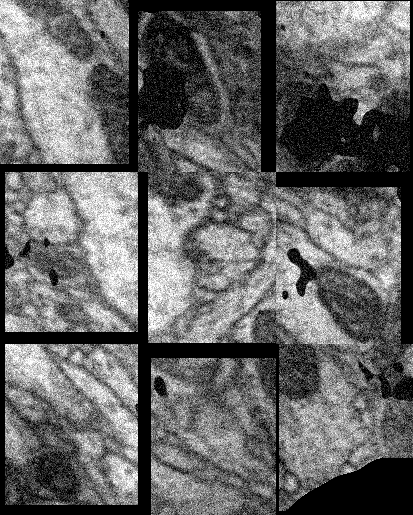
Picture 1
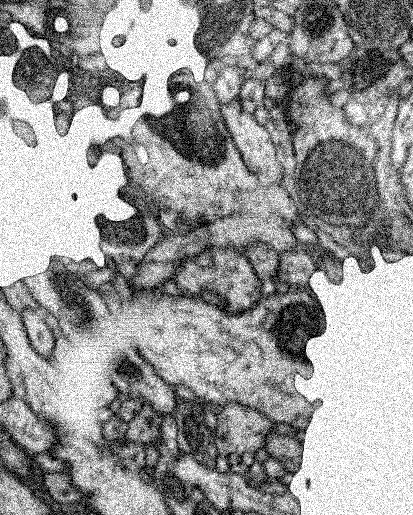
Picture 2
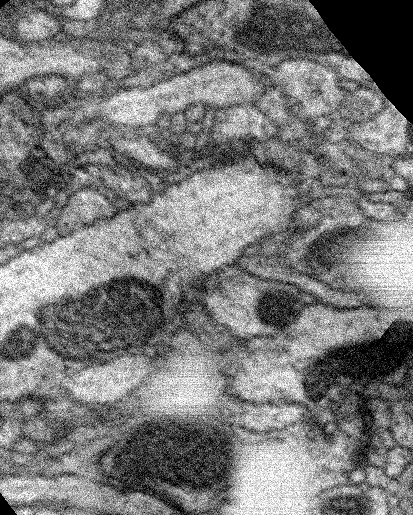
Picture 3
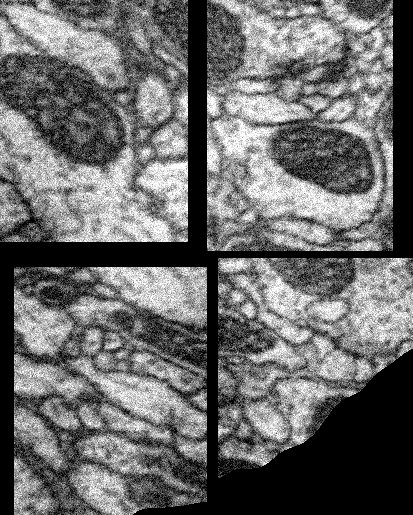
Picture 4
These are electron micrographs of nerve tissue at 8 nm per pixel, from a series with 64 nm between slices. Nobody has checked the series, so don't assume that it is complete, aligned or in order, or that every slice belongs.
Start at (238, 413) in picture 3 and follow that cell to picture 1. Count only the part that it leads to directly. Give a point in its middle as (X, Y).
(339, 241)

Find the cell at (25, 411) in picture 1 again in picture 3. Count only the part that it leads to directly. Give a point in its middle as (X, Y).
(147, 54)

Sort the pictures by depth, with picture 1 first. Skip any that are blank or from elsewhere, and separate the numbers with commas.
1, 2, 4, 3

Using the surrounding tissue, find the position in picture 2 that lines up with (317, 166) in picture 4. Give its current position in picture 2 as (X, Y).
(181, 134)

